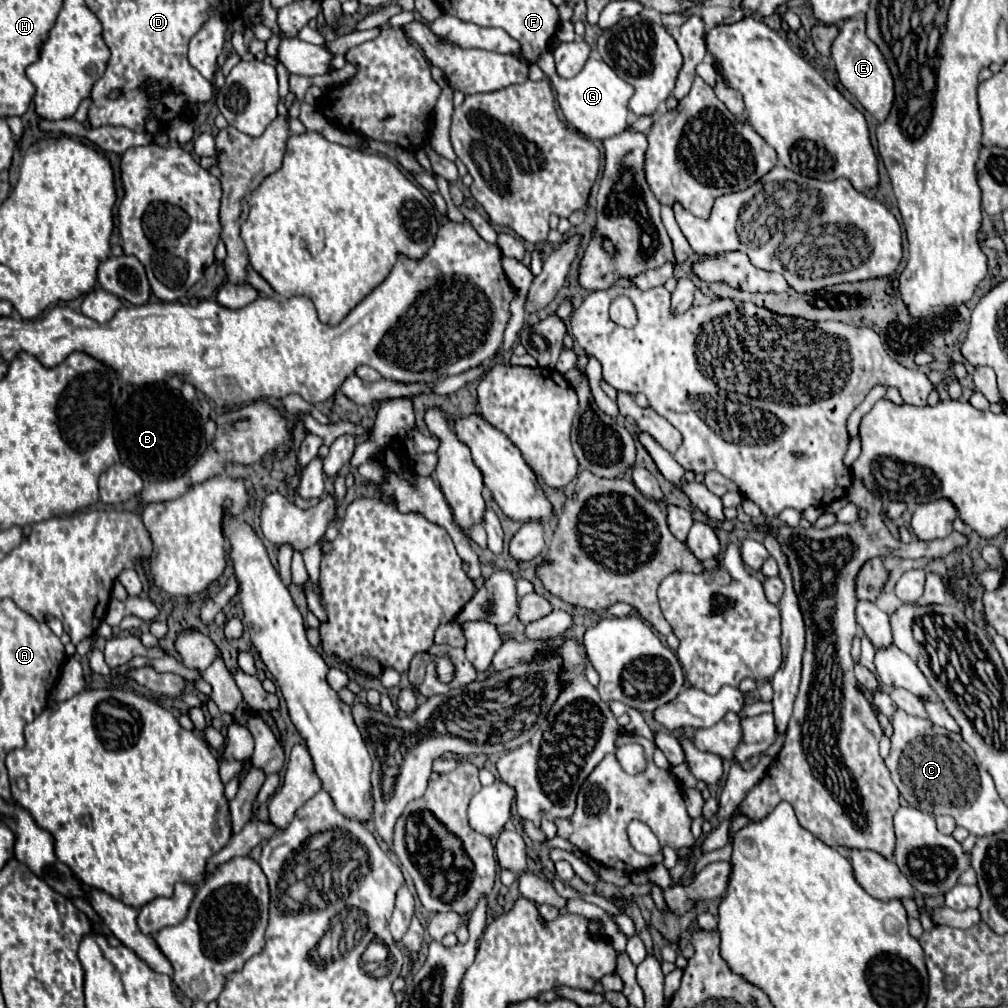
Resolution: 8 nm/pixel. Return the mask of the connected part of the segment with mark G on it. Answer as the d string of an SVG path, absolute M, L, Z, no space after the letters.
M589 58L584 69L572 79L560 79L558 75L550 77L552 89L556 91L558 105L570 125L574 125L588 139L608 139L618 135L628 125L628 101L632 97L632 85L620 79L614 69L610 69L601 58Z

